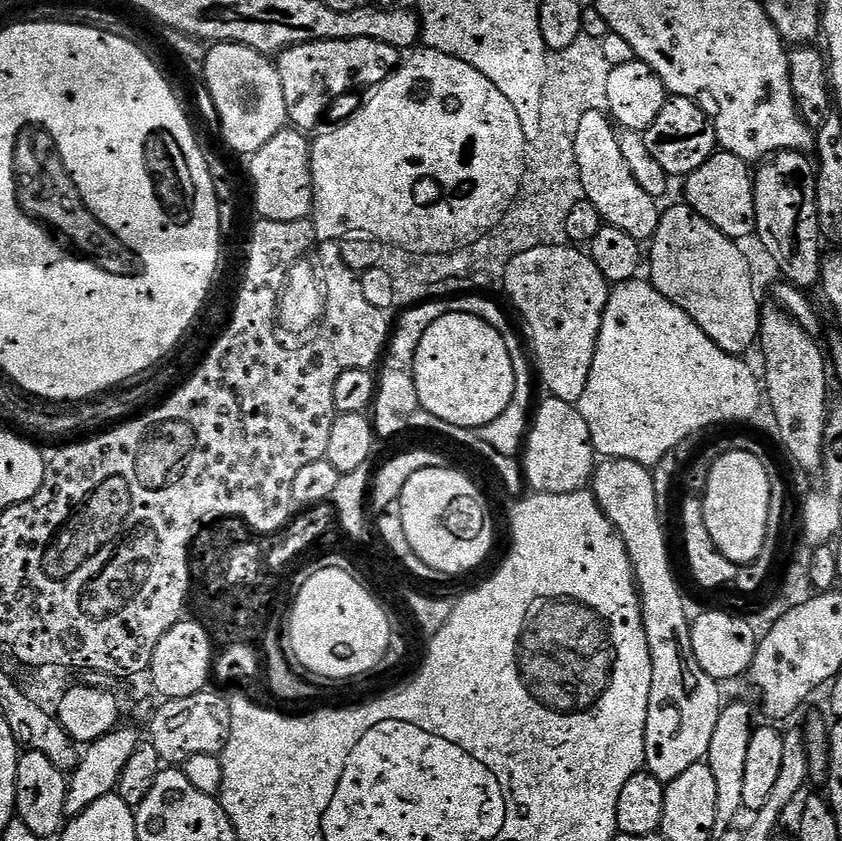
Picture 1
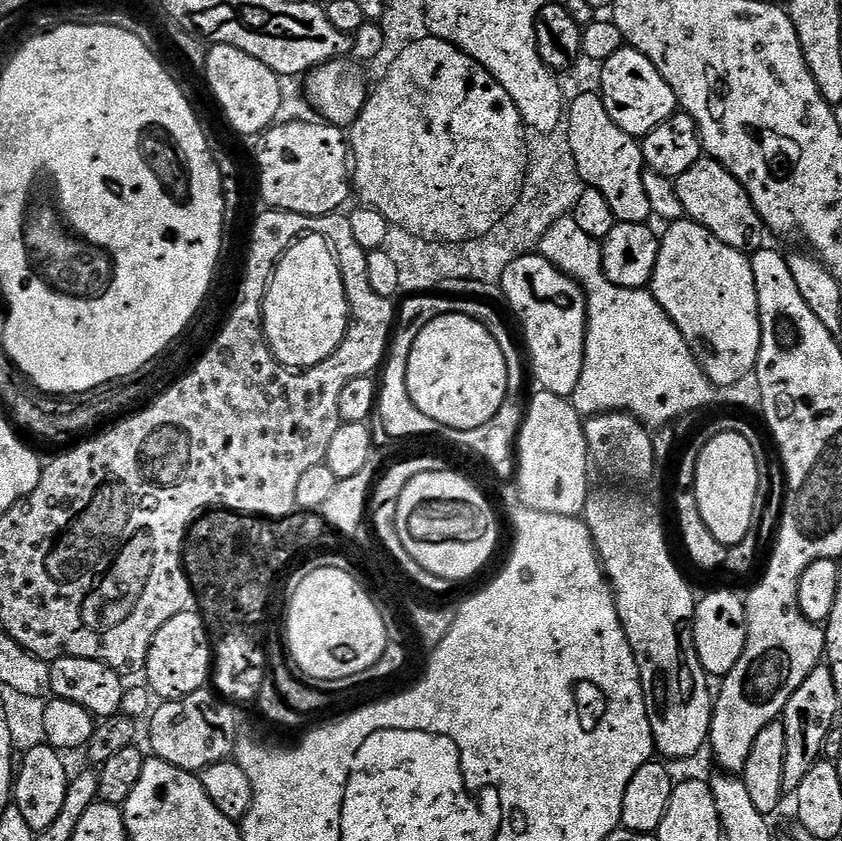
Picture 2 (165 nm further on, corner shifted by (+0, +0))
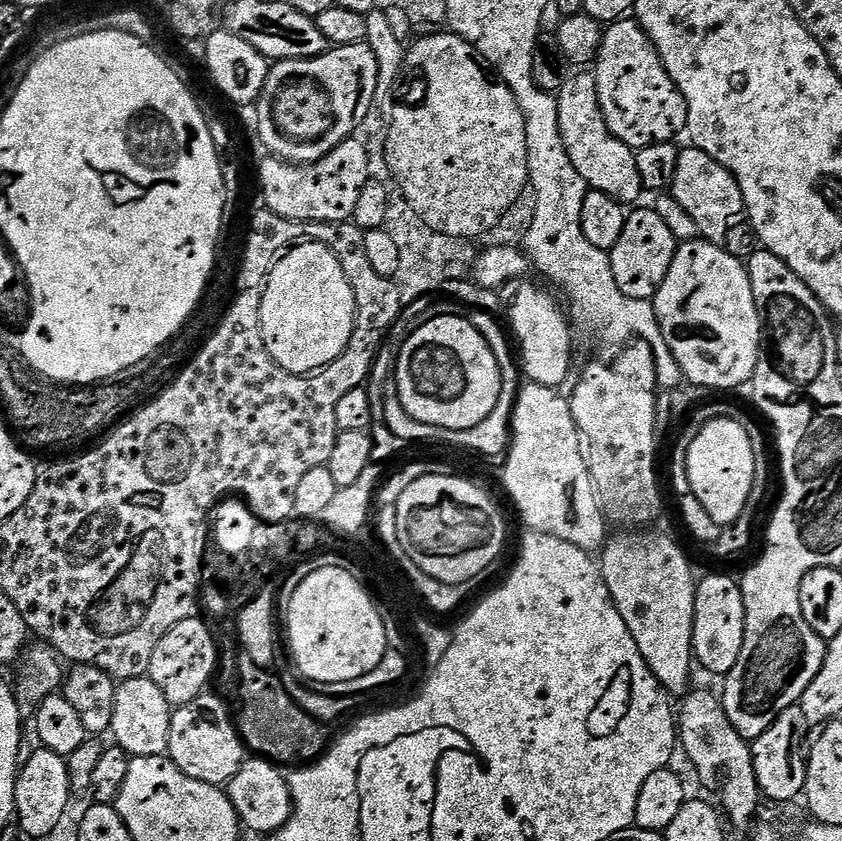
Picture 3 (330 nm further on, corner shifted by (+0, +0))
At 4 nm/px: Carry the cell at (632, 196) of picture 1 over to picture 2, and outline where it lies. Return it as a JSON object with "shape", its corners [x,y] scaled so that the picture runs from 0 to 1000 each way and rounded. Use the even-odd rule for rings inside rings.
{"shape":[[[697,109],[690,114],[681,113],[672,128],[672,161],[675,180],[682,183],[684,207],[697,222],[710,226],[720,240],[724,240],[724,250],[729,250],[733,263],[738,266],[770,266],[776,260],[772,240],[767,237],[767,226],[762,222],[762,212],[767,203],[765,184],[760,177],[761,168],[754,162],[743,159],[724,140],[724,131],[720,131],[717,115],[711,109]]]}

